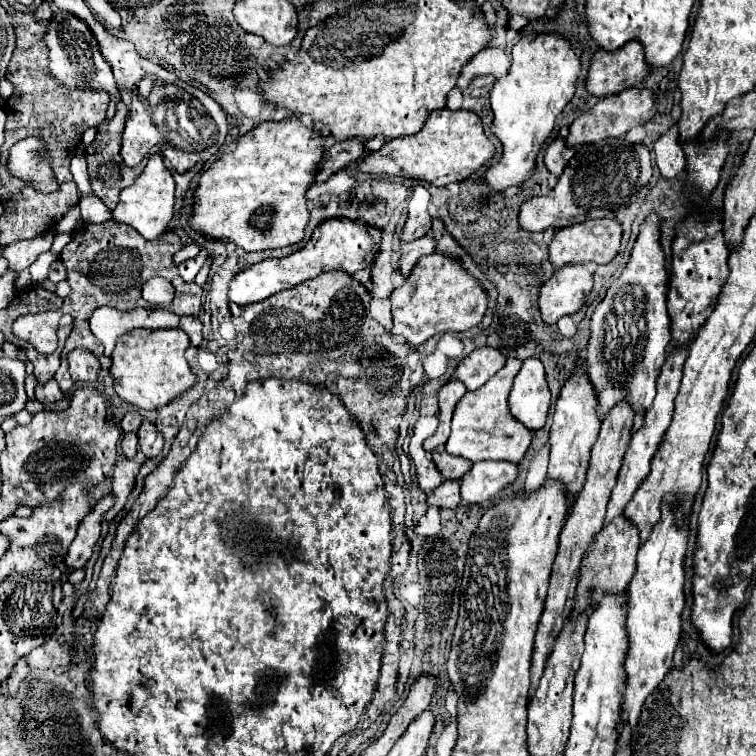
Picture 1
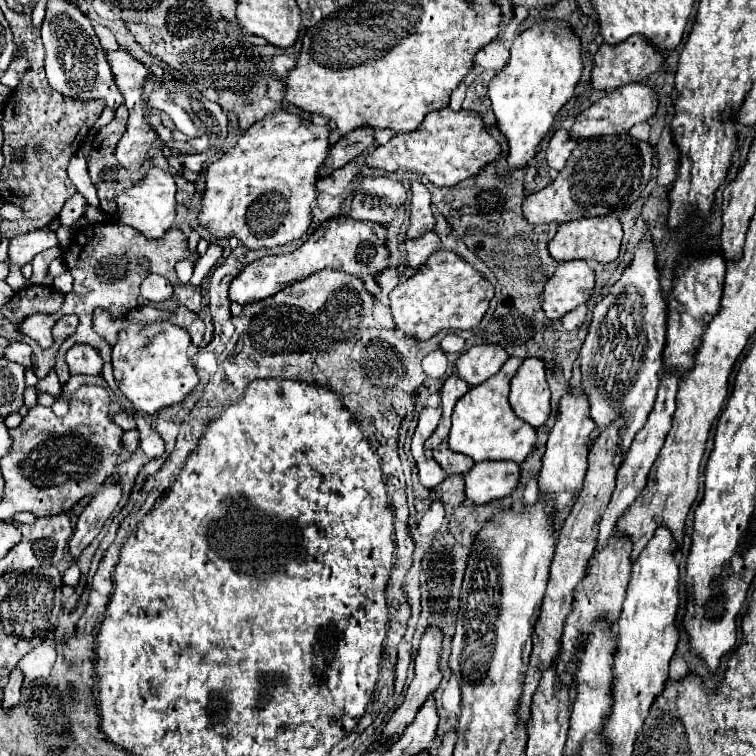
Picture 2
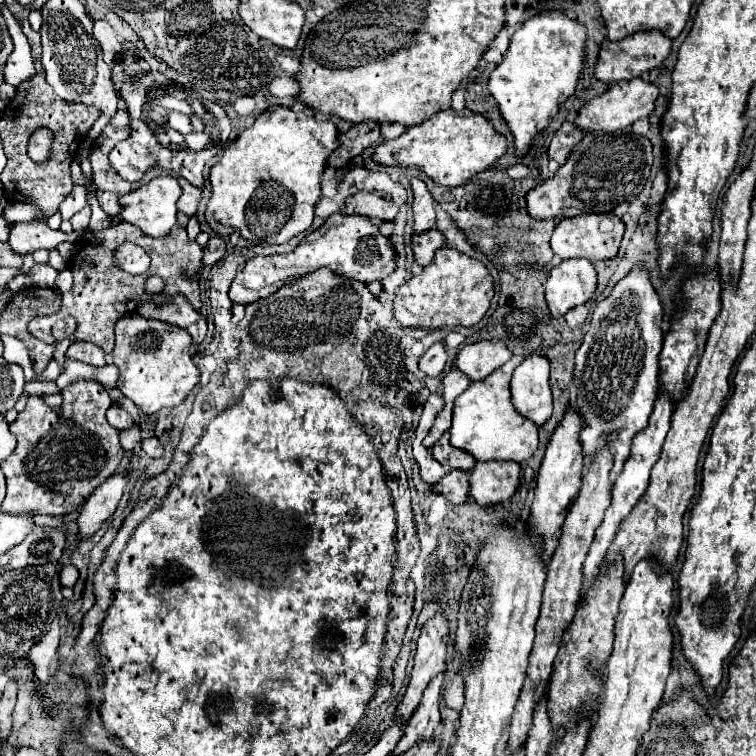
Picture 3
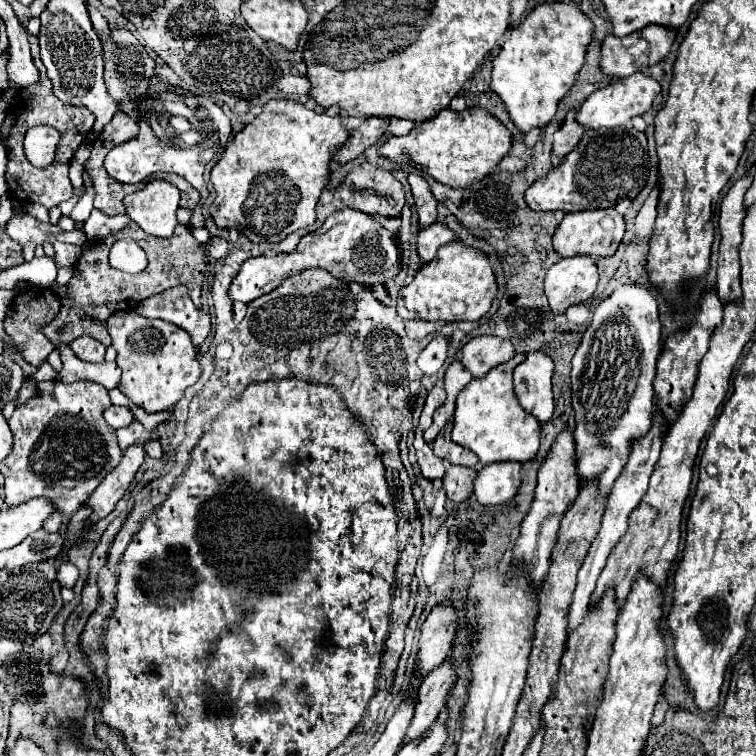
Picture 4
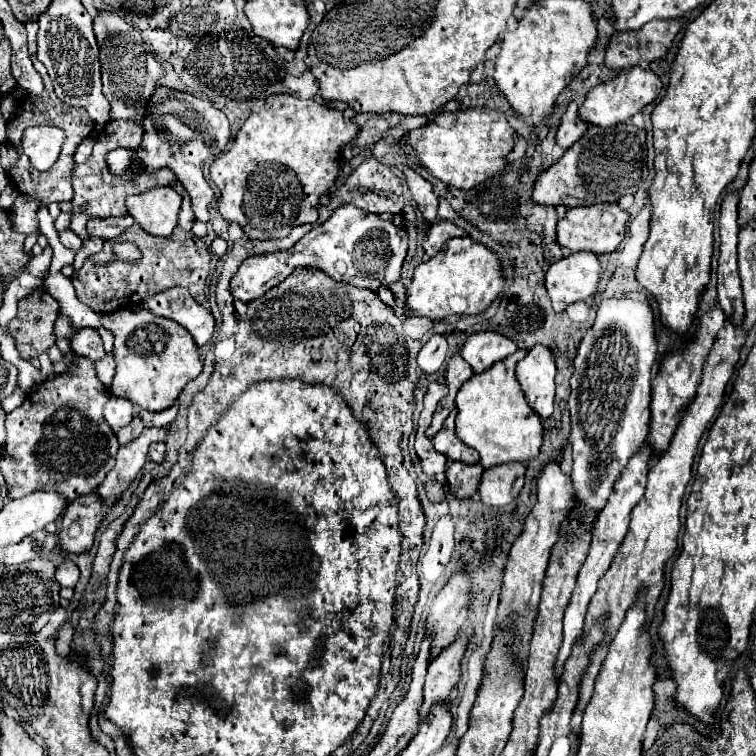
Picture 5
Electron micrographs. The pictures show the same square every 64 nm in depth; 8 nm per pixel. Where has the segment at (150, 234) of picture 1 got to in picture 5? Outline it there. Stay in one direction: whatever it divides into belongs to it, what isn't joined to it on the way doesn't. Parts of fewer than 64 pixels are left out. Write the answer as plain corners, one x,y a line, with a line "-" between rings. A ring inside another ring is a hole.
160,186
144,194
128,196
126,208
128,208
128,214
148,234
170,236
178,224
180,202
182,198
170,186

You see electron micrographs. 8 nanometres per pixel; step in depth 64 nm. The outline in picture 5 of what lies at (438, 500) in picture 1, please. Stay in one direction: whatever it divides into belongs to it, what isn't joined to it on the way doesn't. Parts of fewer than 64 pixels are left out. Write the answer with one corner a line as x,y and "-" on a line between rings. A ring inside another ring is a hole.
452,462
446,470
446,480
448,480
450,492
458,498
474,496
478,492
478,486
480,486
482,472
484,472
484,468
480,464

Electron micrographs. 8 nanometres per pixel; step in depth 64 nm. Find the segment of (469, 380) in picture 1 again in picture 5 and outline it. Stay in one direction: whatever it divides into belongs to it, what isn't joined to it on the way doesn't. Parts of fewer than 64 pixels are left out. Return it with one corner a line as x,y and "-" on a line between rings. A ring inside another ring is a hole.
472,332
462,346
462,358
472,366
474,372
482,372
492,366
492,362
504,360
516,350
516,342
498,332

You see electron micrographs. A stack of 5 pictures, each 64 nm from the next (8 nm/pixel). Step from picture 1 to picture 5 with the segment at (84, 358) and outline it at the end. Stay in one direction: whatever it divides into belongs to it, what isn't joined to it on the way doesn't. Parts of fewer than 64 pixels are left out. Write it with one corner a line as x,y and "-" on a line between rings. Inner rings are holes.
82,328
78,330
72,340
70,346
76,354
80,356
88,356
90,360
100,360
104,356
104,346
102,346
102,338
96,332
96,328

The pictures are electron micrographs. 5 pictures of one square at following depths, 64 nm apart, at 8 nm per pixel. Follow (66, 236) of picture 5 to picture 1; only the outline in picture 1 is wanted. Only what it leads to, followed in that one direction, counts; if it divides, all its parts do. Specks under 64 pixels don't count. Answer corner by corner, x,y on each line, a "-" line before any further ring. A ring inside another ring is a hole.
40,234
40,236
30,238
30,240
18,240
18,242
8,244
4,250
4,256
8,260
10,270
20,274
24,268
28,268
38,258
38,254
50,250
52,240
54,240
52,236

